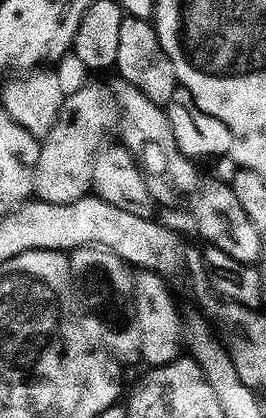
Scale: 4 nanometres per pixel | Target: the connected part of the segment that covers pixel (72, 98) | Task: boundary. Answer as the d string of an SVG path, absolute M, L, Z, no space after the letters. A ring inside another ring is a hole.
M109 87L80 88L65 95L54 124L40 144L34 182L36 198L54 202L53 205L59 208L65 203L74 203L93 191L99 165L104 162L104 156L108 153L109 142L106 138L108 130L120 120L119 113L112 109L113 104L113 91ZM51 160L58 163L52 172L56 177L52 182L56 192L51 192L52 188L48 182L48 167L52 164Z

